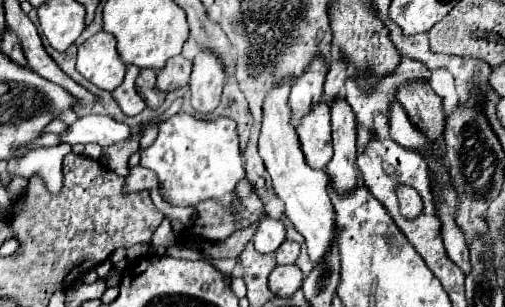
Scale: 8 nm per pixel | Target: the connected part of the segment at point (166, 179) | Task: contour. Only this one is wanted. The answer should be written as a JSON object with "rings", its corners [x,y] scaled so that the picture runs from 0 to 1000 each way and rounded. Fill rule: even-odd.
{"rings":[[[354,365],[315,404],[315,443],[303,476],[275,489],[279,541],[295,547],[315,580],[315,625],[347,671],[390,671],[398,651],[430,645],[442,671],[469,678],[465,599],[485,580],[481,515],[473,495],[473,443],[465,397],[434,384],[426,397],[386,391]]]}

